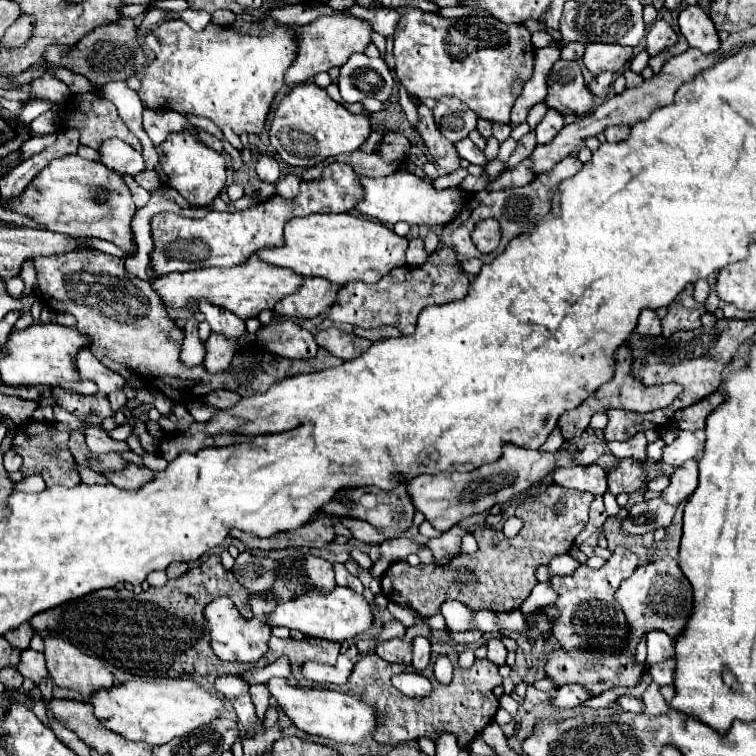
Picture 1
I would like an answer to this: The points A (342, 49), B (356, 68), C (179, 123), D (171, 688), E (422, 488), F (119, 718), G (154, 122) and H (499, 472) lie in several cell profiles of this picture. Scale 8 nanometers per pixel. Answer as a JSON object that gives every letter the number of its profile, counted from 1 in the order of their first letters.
{"A":1,"B":2,"C":3,"D":4,"E":5,"F":4,"G":3,"H":5}

